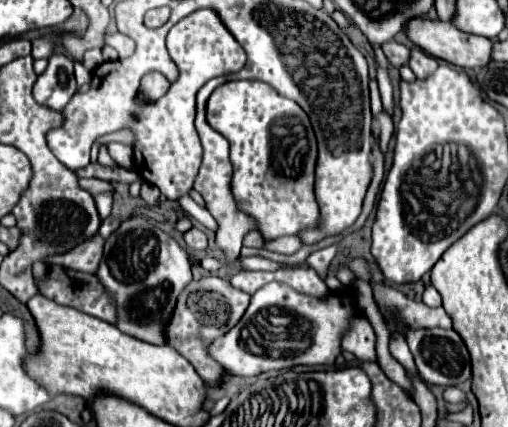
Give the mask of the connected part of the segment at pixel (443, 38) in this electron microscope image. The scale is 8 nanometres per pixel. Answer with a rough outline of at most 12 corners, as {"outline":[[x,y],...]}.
{"outline":[[418,19],[410,41],[462,69],[492,61],[488,37],[462,33],[452,23]]}

